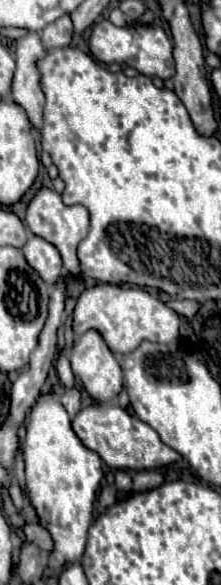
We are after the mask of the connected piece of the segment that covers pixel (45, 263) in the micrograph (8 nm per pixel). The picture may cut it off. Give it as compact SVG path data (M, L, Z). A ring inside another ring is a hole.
M31 235L29 241L23 245L23 255L25 259L29 259L29 265L47 281L47 283L55 283L61 275L63 275L63 263L61 263L61 255L57 251L55 245L51 245L49 241L45 241L43 237Z

